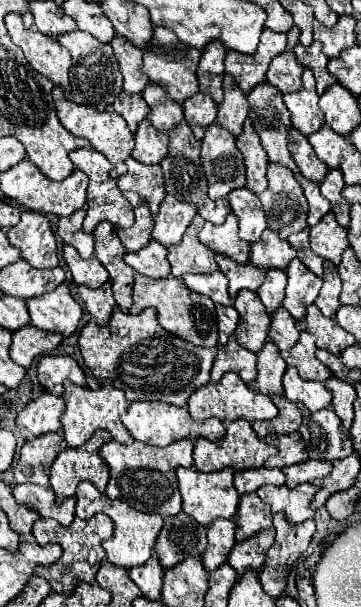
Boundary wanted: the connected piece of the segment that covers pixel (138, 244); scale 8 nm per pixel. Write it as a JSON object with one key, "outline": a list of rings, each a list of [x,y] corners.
{"outline":[[[123,192],[123,196],[133,204],[135,210],[135,224],[125,230],[117,230],[117,236],[125,244],[127,252],[137,252],[145,248],[151,240],[151,230],[153,230],[153,216],[149,212],[149,206],[145,198],[141,198],[137,192]]]}

